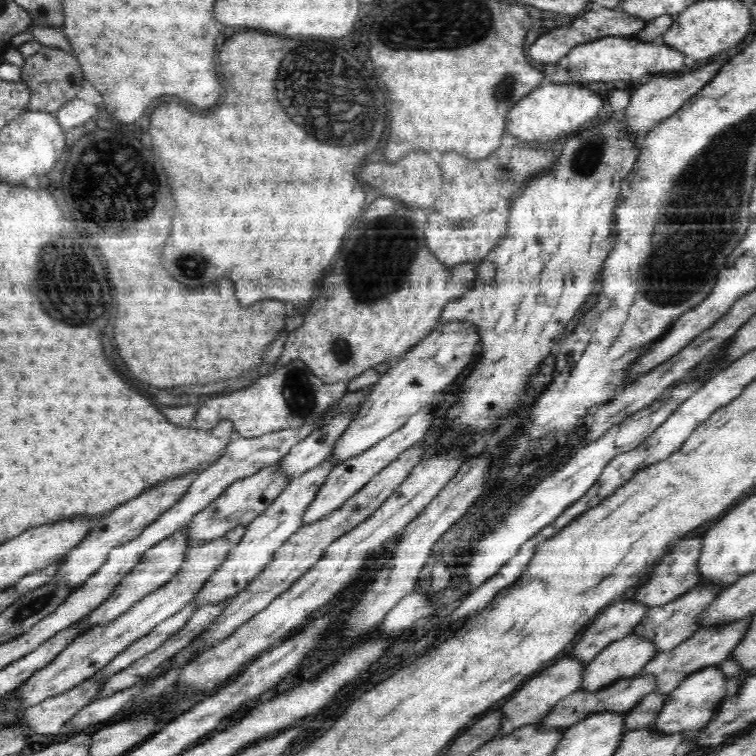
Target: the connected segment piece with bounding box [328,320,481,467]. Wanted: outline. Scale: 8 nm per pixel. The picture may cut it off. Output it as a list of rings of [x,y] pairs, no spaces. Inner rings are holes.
[[[455,320],[432,331],[417,345],[406,351],[402,358],[374,384],[358,414],[352,418],[352,422],[340,436],[333,454],[328,458],[333,462],[333,467],[342,464],[352,456],[357,456],[360,452],[366,452],[366,449],[374,447],[378,441],[402,428],[410,416],[428,404],[438,391],[454,382],[458,374],[474,358],[480,339],[480,333],[474,324],[466,320]]]

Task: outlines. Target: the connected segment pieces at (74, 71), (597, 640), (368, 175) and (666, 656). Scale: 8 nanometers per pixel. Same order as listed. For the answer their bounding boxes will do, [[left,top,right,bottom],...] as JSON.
[[20,45,85,114],[572,602,648,664],[360,152,443,208],[640,614,753,695]]

